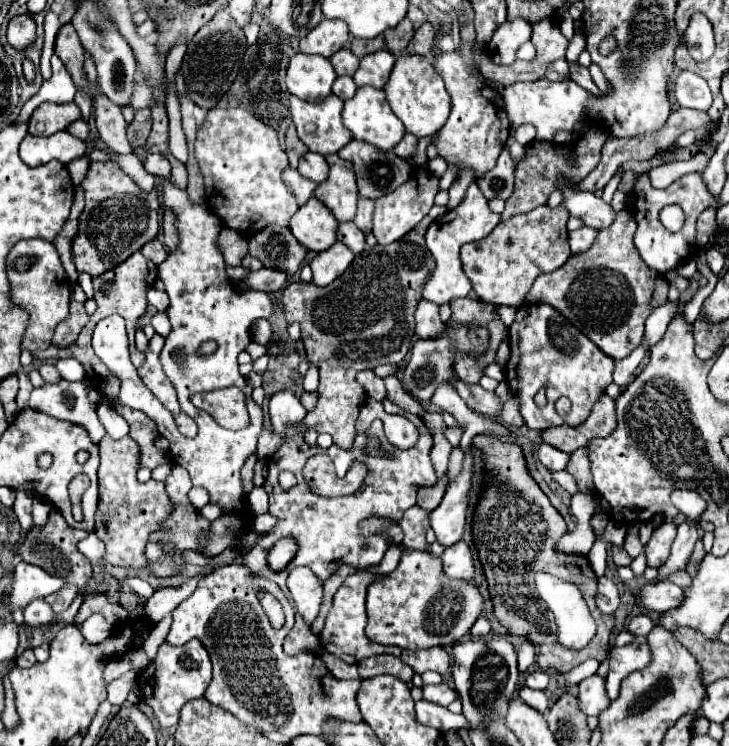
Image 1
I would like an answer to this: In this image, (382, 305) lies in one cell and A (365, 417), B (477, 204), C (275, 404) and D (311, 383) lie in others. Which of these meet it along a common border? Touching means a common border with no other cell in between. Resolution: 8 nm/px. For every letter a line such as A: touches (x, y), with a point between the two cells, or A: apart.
A: touches (357, 418)
B: touches (431, 255)
C: touches (302, 419)
D: touches (318, 374)

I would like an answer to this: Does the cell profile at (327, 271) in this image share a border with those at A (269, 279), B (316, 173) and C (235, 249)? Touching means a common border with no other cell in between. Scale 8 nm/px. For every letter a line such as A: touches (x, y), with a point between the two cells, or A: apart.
A: apart
B: apart
C: apart

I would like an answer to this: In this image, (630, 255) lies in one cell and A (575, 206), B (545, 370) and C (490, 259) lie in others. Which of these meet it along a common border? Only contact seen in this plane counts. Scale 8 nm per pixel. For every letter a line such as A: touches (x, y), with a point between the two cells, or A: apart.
A: touches (609, 224)
B: touches (575, 327)
C: touches (545, 273)

